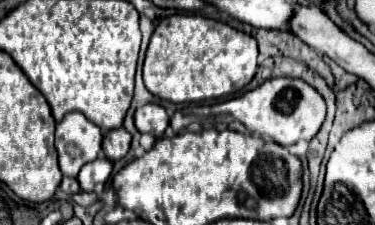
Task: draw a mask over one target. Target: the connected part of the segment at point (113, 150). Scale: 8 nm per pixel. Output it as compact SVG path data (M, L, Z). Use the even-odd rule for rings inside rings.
M124 127L110 129L102 137L102 151L110 161L122 159L130 149L130 133Z

